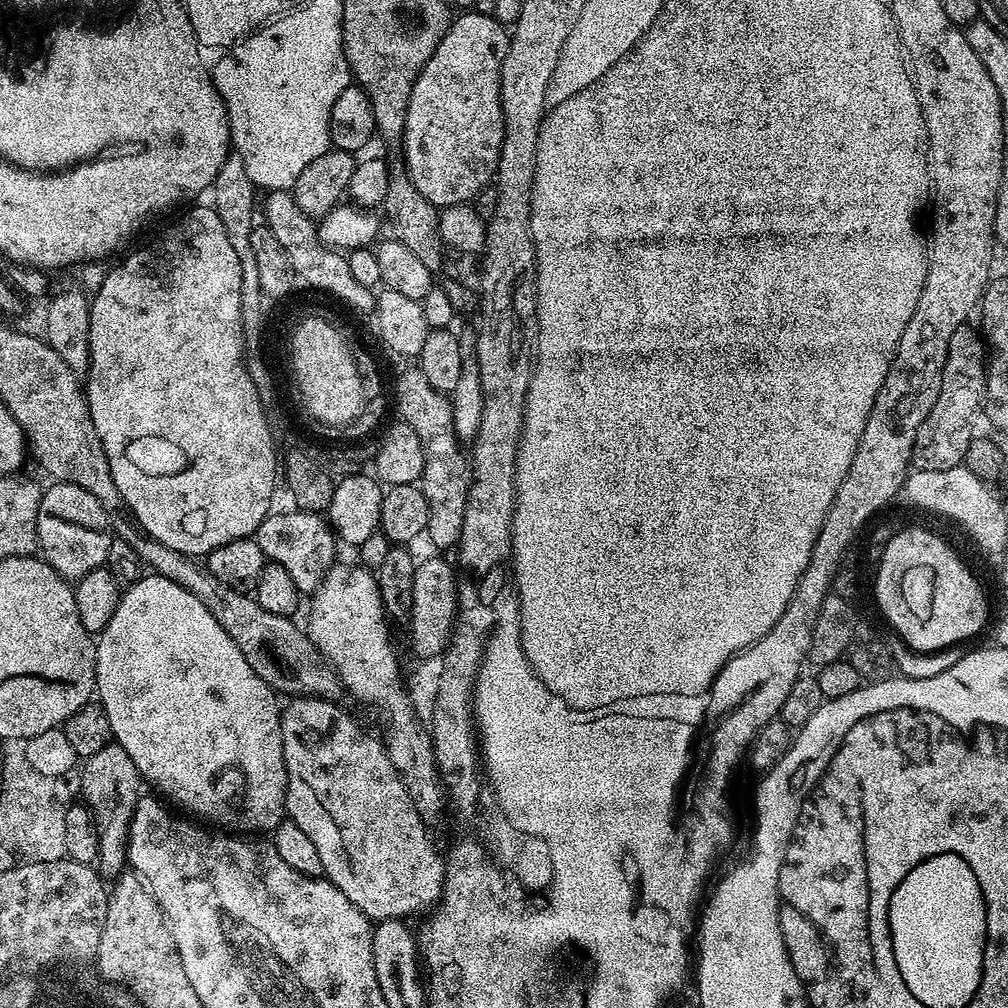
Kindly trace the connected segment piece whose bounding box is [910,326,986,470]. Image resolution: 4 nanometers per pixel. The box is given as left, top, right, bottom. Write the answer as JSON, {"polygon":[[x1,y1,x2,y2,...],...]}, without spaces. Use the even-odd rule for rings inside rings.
{"polygon":[[971,326,954,330,948,340,946,366,942,366,942,386,930,414,918,426,912,447,911,467,916,470,959,468,966,458,966,448,974,437,972,419,981,411,986,383,986,344,981,333]]}

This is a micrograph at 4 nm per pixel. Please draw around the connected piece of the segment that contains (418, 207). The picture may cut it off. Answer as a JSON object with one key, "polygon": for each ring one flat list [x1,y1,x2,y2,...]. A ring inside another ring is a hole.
{"polygon":[[389,159,389,189,382,205,383,215,386,217,386,224,392,227,391,235,407,246,416,257,426,265,426,270,432,273,439,273,439,268,444,264,444,252,446,245,442,238,440,229,440,209,431,204,423,194,418,194,418,186,408,177,408,170,404,166,403,159],[388,215,388,220,387,216]]}

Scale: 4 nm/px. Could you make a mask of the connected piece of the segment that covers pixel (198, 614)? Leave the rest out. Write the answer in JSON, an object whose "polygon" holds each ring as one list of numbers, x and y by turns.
{"polygon":[[155,574,141,576,138,583,127,585,123,589,118,602,118,610,114,610,114,618,110,618,110,622,106,622,106,626,98,633,95,646,95,695,98,697,99,704,106,710,106,718,110,718,112,740,130,754,130,759,137,766,141,777,147,783,149,780,157,788,155,789,157,793,165,792,173,800,171,801,173,805,181,804,186,811,193,812,193,814,188,813,193,817,201,816,201,818,196,818,201,821,209,820,209,822,204,822,232,834,268,834,285,820,284,803,288,789,288,775,286,774,286,758,282,750,281,701,276,701,277,693,246,662,246,657,235,645,234,638,230,638,230,634,226,634,226,630,218,626,218,618,214,618,214,614,210,614,208,607,198,602,198,598,190,594,190,590,178,586,178,582,172,582,170,578,162,578]]}

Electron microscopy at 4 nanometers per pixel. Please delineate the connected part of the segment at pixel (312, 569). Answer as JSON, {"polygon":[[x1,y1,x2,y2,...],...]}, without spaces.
{"polygon":[[294,512,294,538,288,538,292,526,291,518,286,514,271,513,259,524,254,539,258,542,259,549,271,562,284,566,294,579,302,594,311,594,319,588,325,574,335,563,336,548,338,549,335,535,327,521,319,514,312,512]]}

